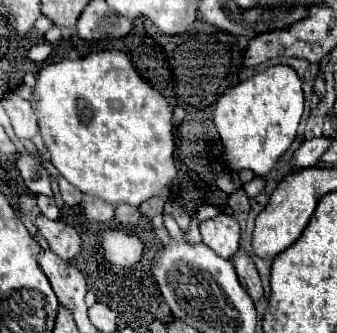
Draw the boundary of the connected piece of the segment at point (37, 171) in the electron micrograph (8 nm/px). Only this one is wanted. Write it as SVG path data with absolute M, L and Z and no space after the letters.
M21 154L17 160L17 168L27 184L27 188L33 194L45 194L45 196L53 196L51 192L51 178L49 172L37 162L37 158L29 156L29 154Z

